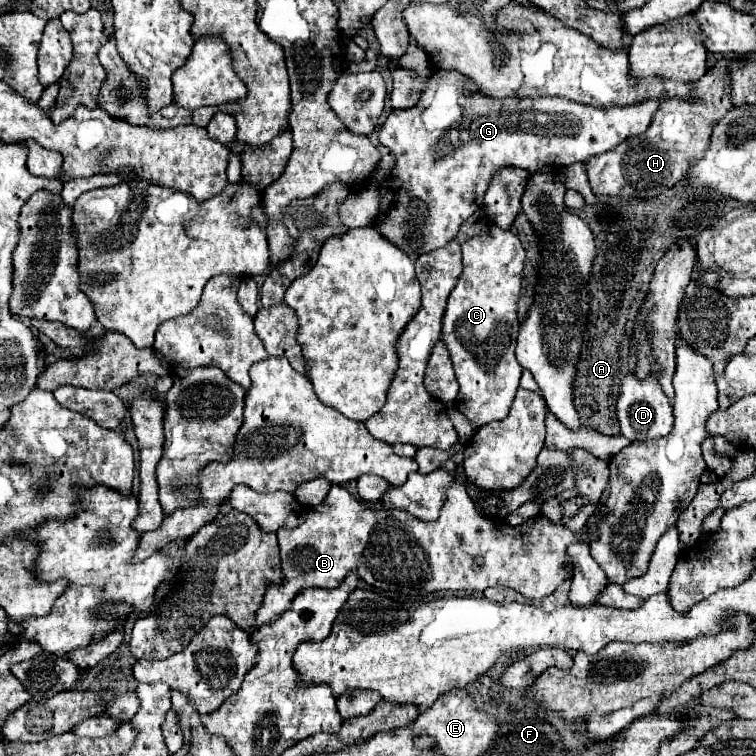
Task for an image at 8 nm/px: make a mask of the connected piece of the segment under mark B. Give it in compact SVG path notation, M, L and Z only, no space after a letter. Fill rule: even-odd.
M464 449L456 451L440 467L446 473L454 473L454 477L458 477L460 473L460 481L454 481L454 485L446 489L446 501L436 521L418 521L418 517L412 517L410 513L400 511L400 509L364 507L344 487L332 485L326 499L308 511L306 521L302 525L294 529L278 529L284 579L280 585L270 585L270 589L266 591L266 597L256 613L256 621L254 621L254 627L250 629L250 635L258 631L260 625L268 625L276 621L286 609L290 609L290 603L302 589L338 587L340 581L350 571L356 571L360 579L364 579L376 589L402 591L404 595L426 595L426 593L448 591L448 589L482 593L488 587L510 587L528 599L542 599L550 595L568 577L568 573L562 569L562 563L570 563L566 555L566 547L578 541L578 537L566 527L562 527L562 523L554 525L546 517L534 517L518 527L512 527L508 523L492 521L480 515L466 493L466 485L464 485L466 475L462 469L462 461L464 461Z

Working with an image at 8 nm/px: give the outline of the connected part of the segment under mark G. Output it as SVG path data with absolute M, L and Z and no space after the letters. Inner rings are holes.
M434 71L418 103L410 109L392 111L380 129L380 143L386 145L394 153L396 167L390 179L380 189L382 207L380 207L378 221L380 221L380 231L384 233L384 237L404 251L410 247L406 239L408 197L420 197L430 209L430 217L422 231L422 239L416 243L416 249L420 253L434 251L438 247L444 247L446 241L454 239L462 221L482 207L484 191L490 183L492 173L498 167L512 165L526 171L544 171L544 169L548 171L550 167L556 167L556 165L572 165L578 161L586 161L588 157L606 153L614 149L616 145L620 145L622 141L626 141L628 137L646 131L660 105L660 101L650 99L640 105L598 109L598 107L564 99L564 97L494 99L482 93L468 93L464 89L466 81L468 81L466 75L460 75L454 71Z

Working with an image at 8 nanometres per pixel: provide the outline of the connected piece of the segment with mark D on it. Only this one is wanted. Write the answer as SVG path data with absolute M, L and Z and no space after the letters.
M628 375L622 383L622 391L620 391L616 409L618 409L618 421L622 427L622 435L630 443L652 441L652 439L668 435L672 429L672 405L668 401L668 397L662 393L658 381L652 377L646 381L640 381L634 375Z

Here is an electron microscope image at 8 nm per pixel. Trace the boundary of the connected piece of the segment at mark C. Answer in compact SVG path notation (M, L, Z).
M490 223L482 231L484 233L462 243L462 267L464 269L462 269L462 275L454 291L448 297L448 309L442 321L442 341L446 343L450 351L456 379L460 383L456 409L462 411L478 427L486 425L488 421L504 419L508 415L518 383L520 383L522 367L518 367L518 361L514 357L514 341L518 337L516 303L520 295L520 279L522 279L522 267L524 267L524 257L526 257L520 239L512 231L500 229L494 223Z

